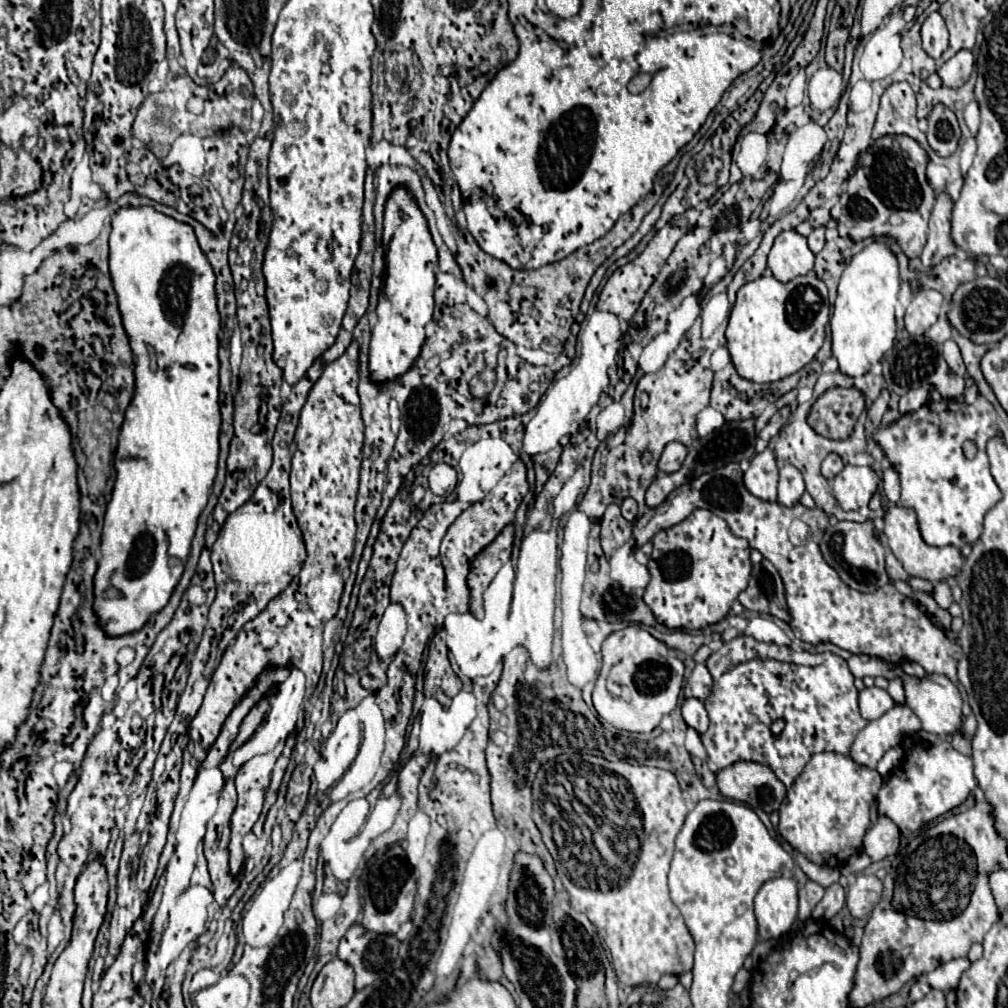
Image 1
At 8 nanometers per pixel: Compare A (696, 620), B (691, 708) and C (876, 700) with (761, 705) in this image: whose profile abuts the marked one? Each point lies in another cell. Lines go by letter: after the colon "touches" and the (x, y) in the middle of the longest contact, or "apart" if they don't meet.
A: apart
B: touches (707, 715)
C: touches (859, 708)

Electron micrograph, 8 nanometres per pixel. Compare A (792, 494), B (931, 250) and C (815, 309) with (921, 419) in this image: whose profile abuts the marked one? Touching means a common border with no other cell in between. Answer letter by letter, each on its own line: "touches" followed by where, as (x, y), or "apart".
A: apart
B: apart
C: apart

